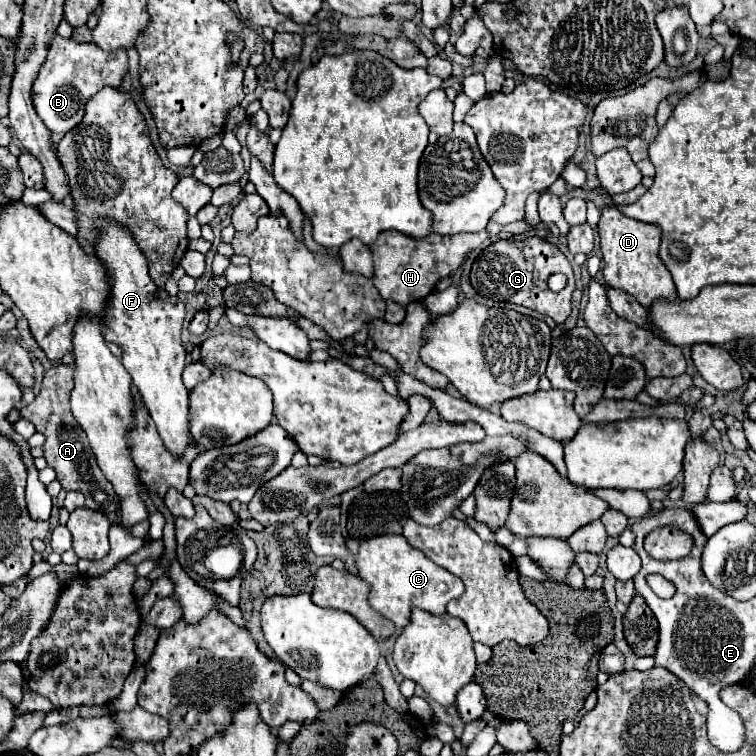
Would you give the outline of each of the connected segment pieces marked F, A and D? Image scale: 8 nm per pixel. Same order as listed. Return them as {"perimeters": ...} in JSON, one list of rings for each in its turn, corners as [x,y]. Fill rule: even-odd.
{"perimeters":[[[[109,219],[97,221],[99,241],[95,245],[97,257],[107,267],[111,283],[109,309],[103,317],[103,337],[109,343],[123,347],[123,367],[129,371],[133,383],[145,399],[151,419],[163,439],[163,445],[175,457],[183,457],[187,447],[197,447],[197,439],[189,431],[189,391],[181,381],[185,367],[185,347],[181,343],[181,327],[185,305],[179,297],[163,297],[147,271],[147,259],[141,257],[133,235]]],[[[63,363],[53,365],[43,375],[39,395],[33,399],[31,405],[21,409],[21,417],[29,419],[37,427],[37,431],[45,435],[43,457],[57,471],[57,481],[63,485],[65,491],[73,491],[73,489],[81,491],[87,499],[85,507],[89,507],[89,509],[107,513],[107,505],[111,505],[113,511],[117,511],[119,499],[117,499],[111,483],[105,479],[103,471],[99,469],[99,465],[91,453],[89,441],[71,413],[71,405],[69,405],[71,391],[73,391],[73,365],[63,365]]],[[[603,207],[601,209],[601,221],[599,221],[599,237],[601,237],[601,253],[603,253],[603,279],[609,287],[621,289],[627,295],[635,297],[643,307],[651,307],[653,301],[665,299],[675,301],[675,285],[669,277],[669,271],[661,263],[657,251],[659,251],[659,233],[661,229],[651,223],[643,223],[637,219],[627,219],[623,213],[619,213],[615,207]]]]}

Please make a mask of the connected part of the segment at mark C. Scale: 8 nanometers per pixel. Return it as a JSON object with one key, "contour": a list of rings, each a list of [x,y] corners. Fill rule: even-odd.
{"contour":[[[385,533],[363,539],[357,553],[357,567],[359,577],[371,585],[369,603],[373,603],[373,609],[391,619],[399,629],[409,623],[411,607],[425,609],[433,615],[443,615],[445,605],[451,599],[457,599],[465,589],[459,577],[435,565],[423,551],[411,547],[403,535]]]}

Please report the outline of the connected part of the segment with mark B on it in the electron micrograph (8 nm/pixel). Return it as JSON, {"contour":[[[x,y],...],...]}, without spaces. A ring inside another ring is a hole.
{"contour":[[[57,37],[49,47],[49,55],[41,65],[37,81],[33,81],[31,97],[35,111],[45,123],[45,127],[53,133],[53,137],[63,137],[83,119],[83,109],[89,97],[93,97],[99,89],[107,85],[119,87],[125,73],[127,73],[125,51],[107,53],[93,43],[87,45],[87,43],[75,43],[73,39]]]}

